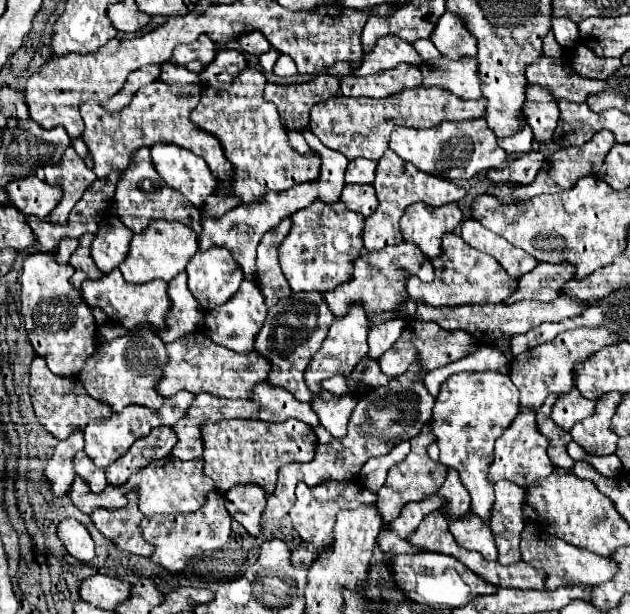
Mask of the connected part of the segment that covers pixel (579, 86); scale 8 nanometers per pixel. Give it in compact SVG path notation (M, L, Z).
M563 47L561 57L539 55L539 59L527 65L525 79L529 85L539 85L551 91L555 101L585 101L589 95L609 89L603 79L589 79L579 75L571 65L571 49Z

